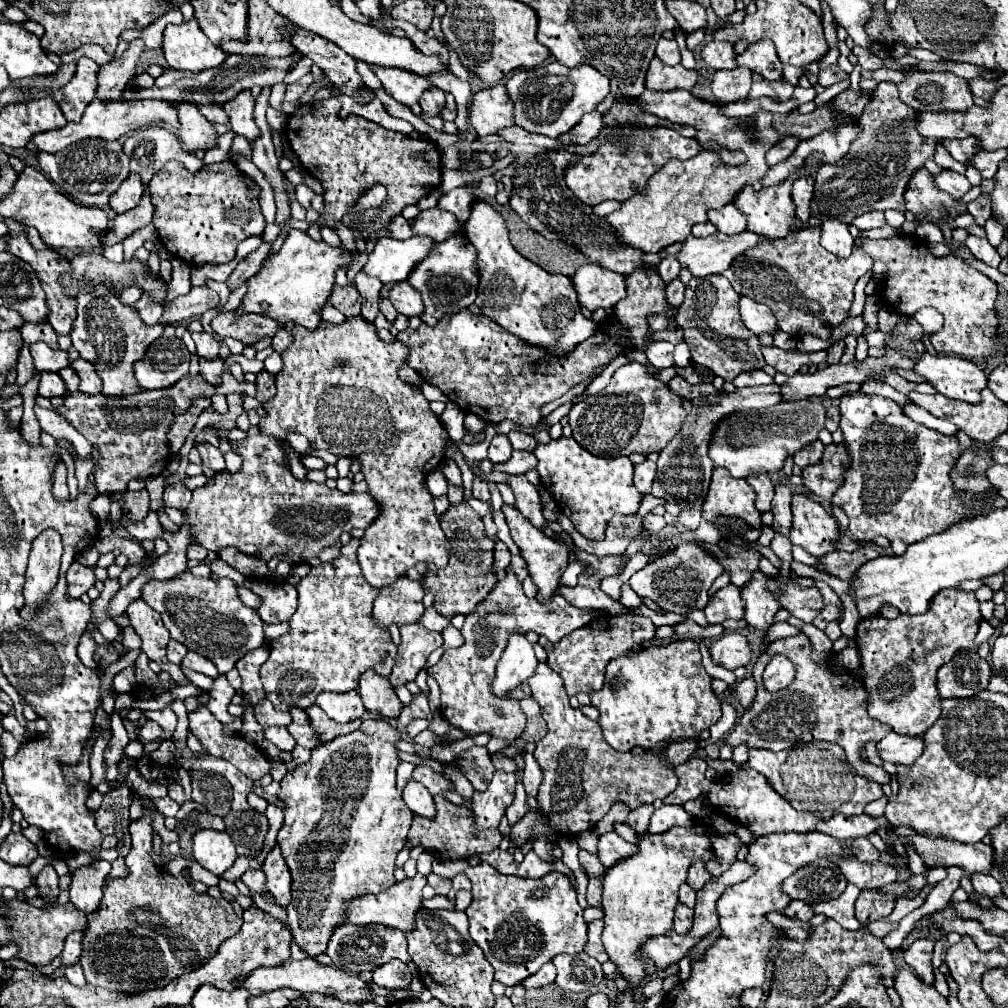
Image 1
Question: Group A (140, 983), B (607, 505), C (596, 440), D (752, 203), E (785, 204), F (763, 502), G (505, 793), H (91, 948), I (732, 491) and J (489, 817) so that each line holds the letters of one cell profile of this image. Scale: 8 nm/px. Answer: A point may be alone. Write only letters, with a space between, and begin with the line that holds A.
A H
B
C
D E
F
G J
I

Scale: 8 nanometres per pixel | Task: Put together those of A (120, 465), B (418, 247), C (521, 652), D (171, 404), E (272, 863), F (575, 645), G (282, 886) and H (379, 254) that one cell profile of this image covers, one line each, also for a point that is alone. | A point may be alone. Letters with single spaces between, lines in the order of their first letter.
A D
B H
C
E G
F

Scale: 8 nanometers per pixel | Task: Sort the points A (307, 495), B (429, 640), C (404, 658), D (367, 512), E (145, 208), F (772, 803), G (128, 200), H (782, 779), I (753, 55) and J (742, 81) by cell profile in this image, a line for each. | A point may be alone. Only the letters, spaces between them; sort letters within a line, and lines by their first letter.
A D
B C
E
F
G
H
I
J

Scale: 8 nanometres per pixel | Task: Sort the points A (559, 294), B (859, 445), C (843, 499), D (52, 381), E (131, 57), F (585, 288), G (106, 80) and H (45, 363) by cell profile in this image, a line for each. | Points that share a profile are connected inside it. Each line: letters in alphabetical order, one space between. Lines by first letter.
A
B C
D
E G
F
H

